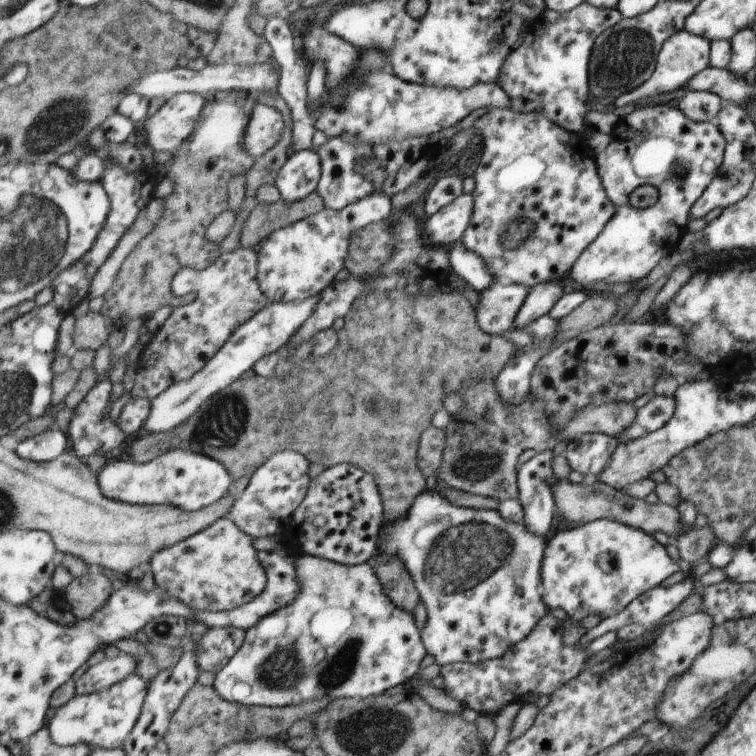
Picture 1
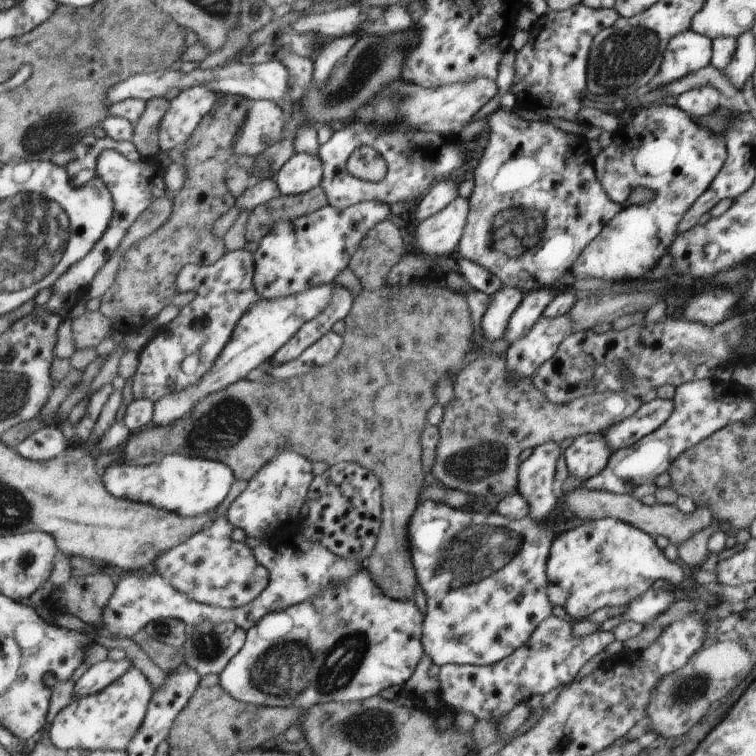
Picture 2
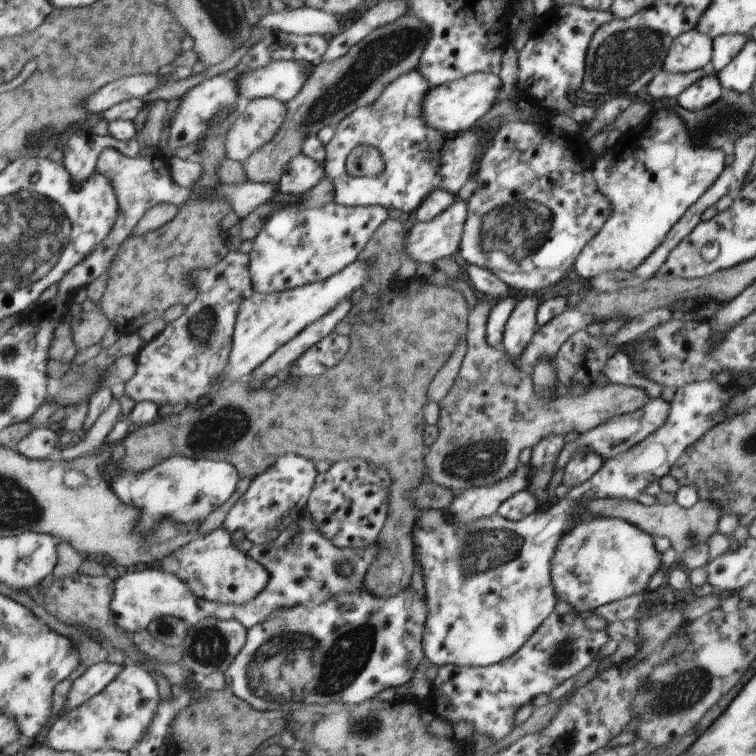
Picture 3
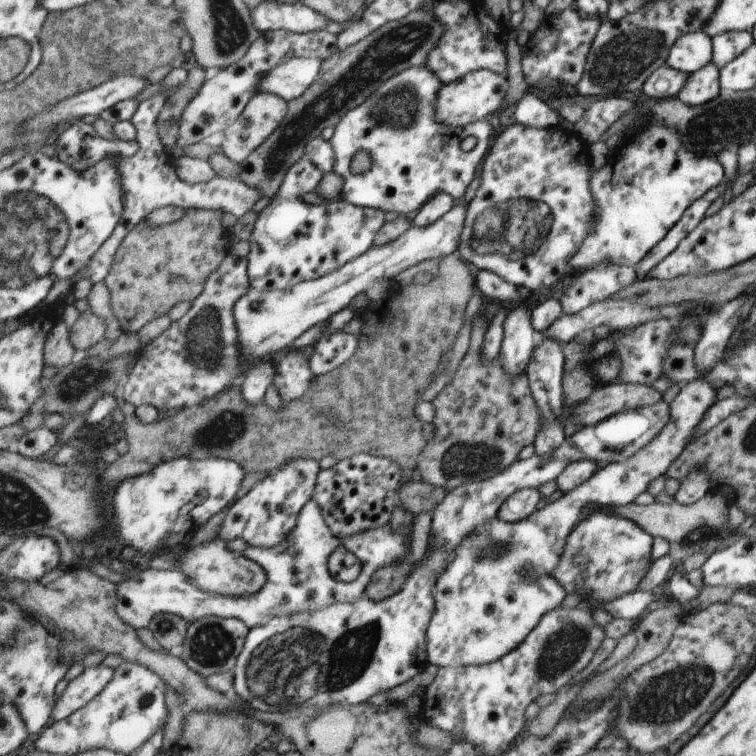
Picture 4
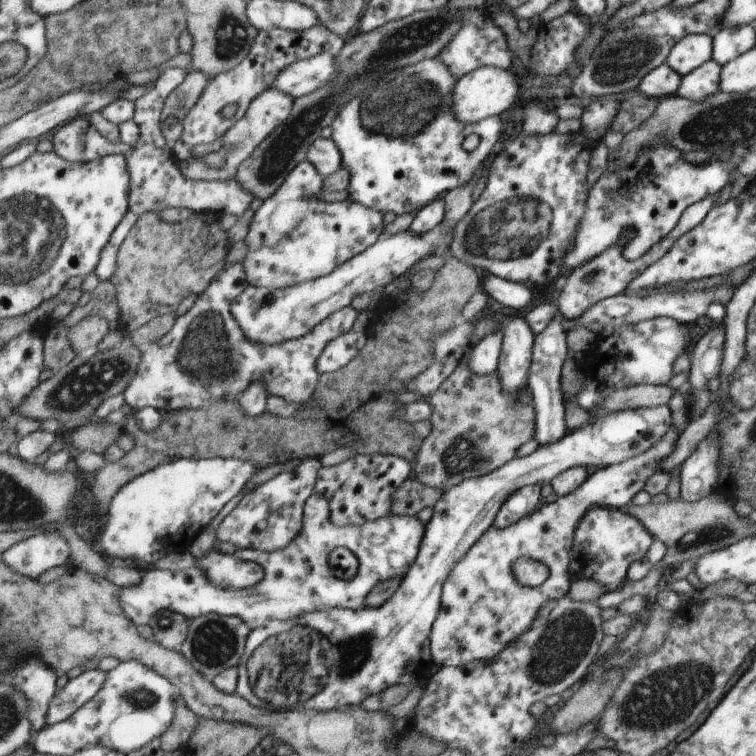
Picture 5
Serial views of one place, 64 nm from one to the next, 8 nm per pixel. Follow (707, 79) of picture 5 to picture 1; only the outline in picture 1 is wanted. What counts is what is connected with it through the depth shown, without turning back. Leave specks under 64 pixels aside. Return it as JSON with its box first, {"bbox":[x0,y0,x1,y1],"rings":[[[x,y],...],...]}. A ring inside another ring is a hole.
{"bbox":[674,91,721,122],"rings":[[[686,91],[674,104],[694,122],[713,122],[721,107],[720,97],[710,91]]]}

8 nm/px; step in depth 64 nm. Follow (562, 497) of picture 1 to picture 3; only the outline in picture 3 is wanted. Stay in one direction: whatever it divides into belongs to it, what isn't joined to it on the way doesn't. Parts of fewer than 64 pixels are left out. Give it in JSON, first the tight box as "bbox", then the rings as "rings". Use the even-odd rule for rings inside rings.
{"bbox":[583,497,722,558],"rings":[[[701,497],[692,508],[682,508],[682,505],[674,502],[672,504],[660,504],[655,502],[652,505],[644,505],[636,499],[622,498],[594,498],[583,505],[594,516],[614,517],[630,521],[638,528],[645,530],[652,536],[666,536],[671,542],[672,548],[681,558],[686,550],[690,550],[694,544],[707,544],[708,538],[718,531],[718,521],[722,510],[718,502],[706,500]]]}

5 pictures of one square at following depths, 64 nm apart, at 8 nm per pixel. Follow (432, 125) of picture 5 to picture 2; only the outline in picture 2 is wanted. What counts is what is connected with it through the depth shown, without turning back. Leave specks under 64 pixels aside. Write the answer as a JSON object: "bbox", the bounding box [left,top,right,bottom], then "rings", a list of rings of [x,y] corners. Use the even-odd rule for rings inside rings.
{"bbox":[318,122,464,210],"rings":[[[350,122],[344,128],[333,132],[331,138],[320,146],[318,156],[325,165],[324,178],[320,188],[327,198],[328,205],[342,210],[364,200],[378,200],[390,207],[392,204],[406,204],[419,200],[442,180],[452,180],[459,184],[464,176],[463,146],[433,132],[402,132],[390,124],[378,126],[360,126],[360,122]],[[359,146],[370,146],[386,161],[387,171],[384,180],[368,182],[346,173],[345,162]]]}

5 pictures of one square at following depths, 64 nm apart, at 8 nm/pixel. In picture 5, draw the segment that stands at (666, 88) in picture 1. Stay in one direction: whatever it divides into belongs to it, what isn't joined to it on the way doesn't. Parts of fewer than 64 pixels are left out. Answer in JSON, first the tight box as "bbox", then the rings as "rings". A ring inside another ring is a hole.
{"bbox":[666,34,713,75],"rings":[[[690,34],[673,46],[666,63],[678,74],[688,75],[712,58],[713,37],[706,34]]]}

